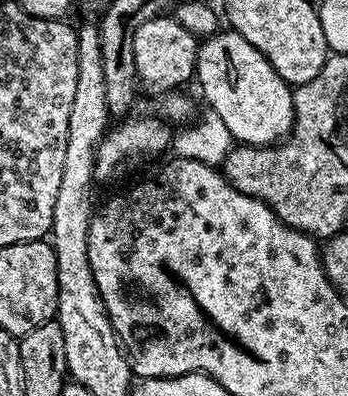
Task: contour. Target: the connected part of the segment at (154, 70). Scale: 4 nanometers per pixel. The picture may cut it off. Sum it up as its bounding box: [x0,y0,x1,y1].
[132,16,200,94]

